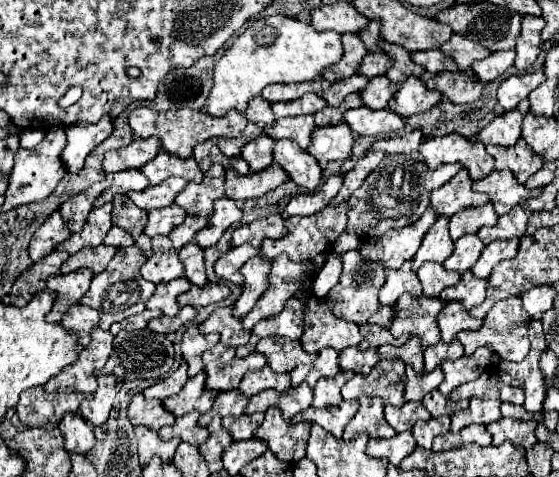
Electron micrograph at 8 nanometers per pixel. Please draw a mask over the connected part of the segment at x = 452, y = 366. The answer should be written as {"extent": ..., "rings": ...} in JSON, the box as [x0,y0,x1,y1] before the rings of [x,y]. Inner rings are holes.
{"extent":[439,346,495,396],"rings":[[[483,346],[483,348],[477,348],[471,356],[461,356],[459,360],[443,360],[441,368],[445,372],[445,380],[441,382],[439,392],[449,396],[451,390],[457,388],[459,384],[477,380],[489,368],[493,354],[495,354],[493,348]]]}

